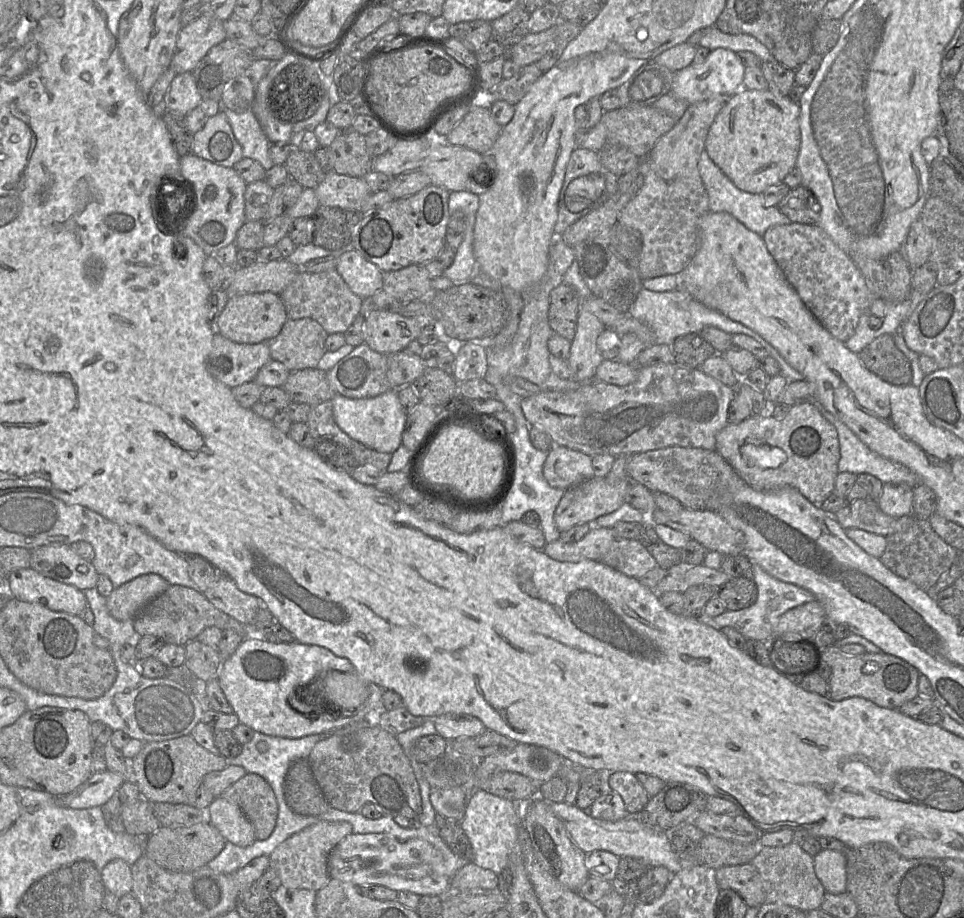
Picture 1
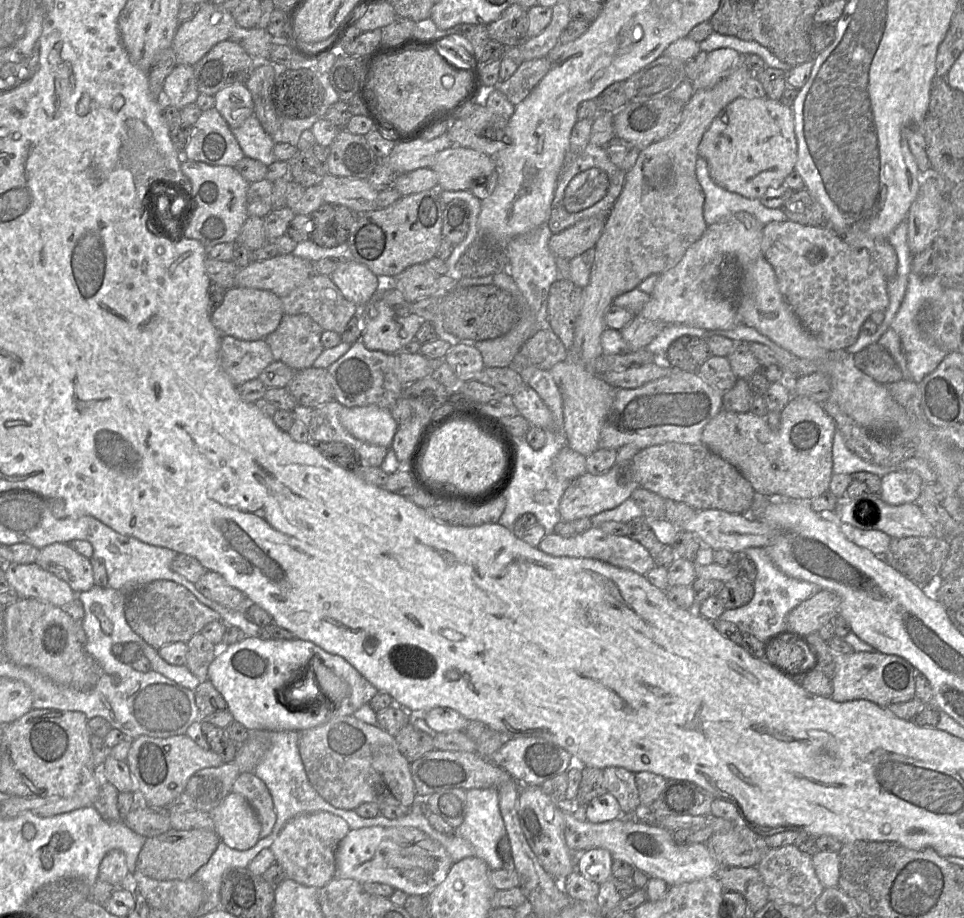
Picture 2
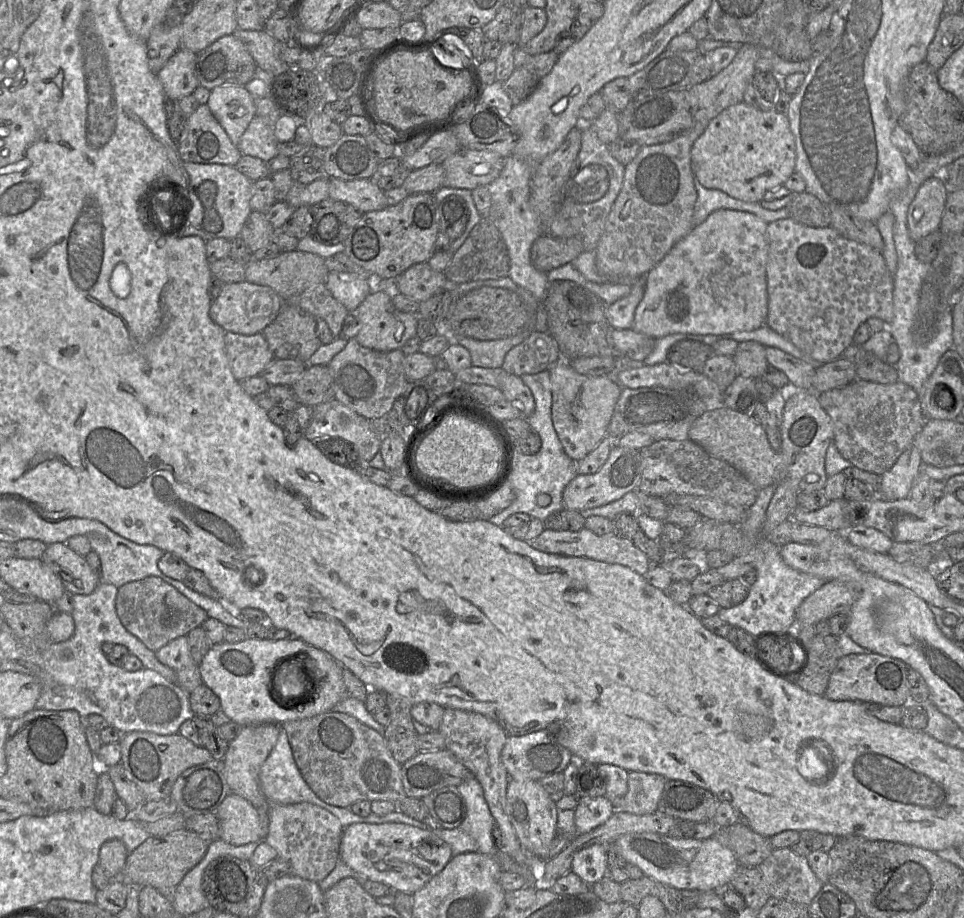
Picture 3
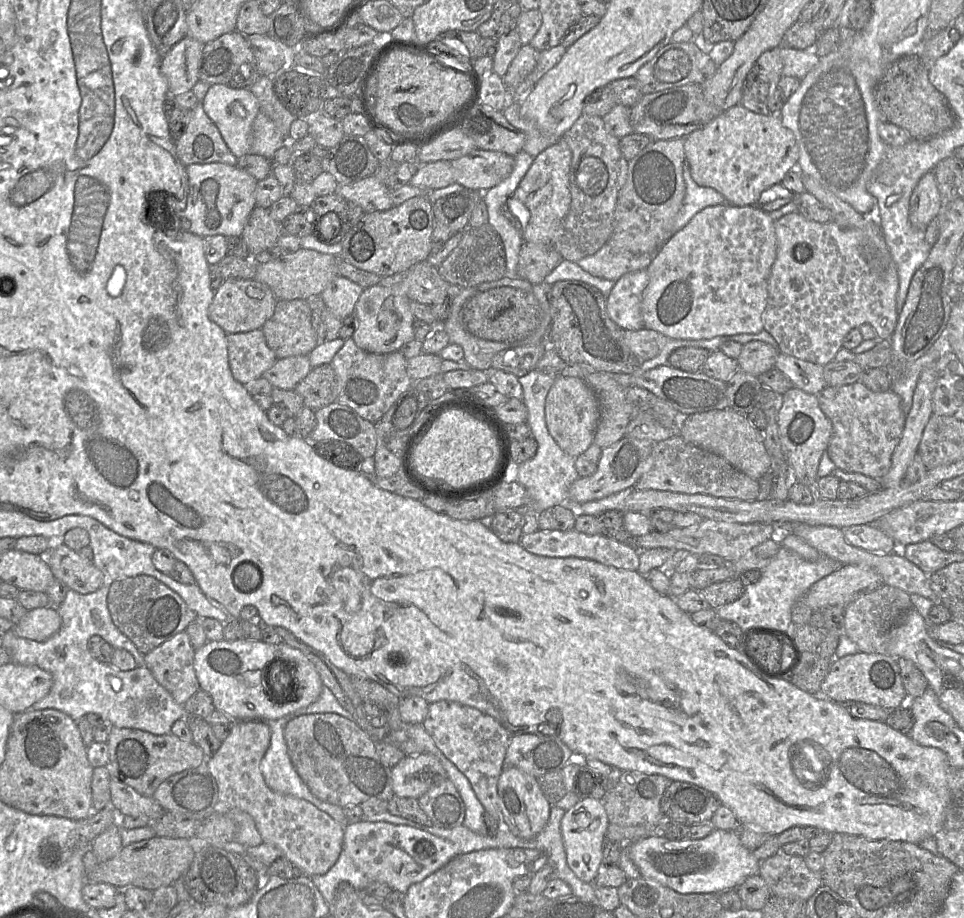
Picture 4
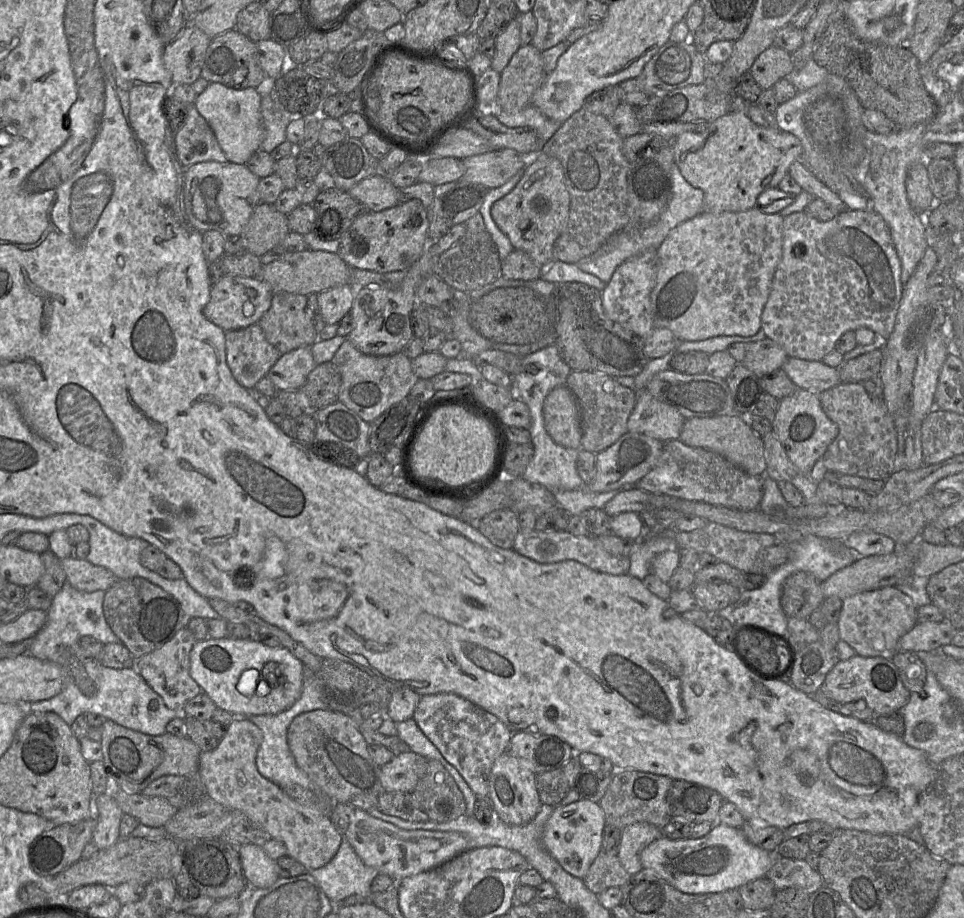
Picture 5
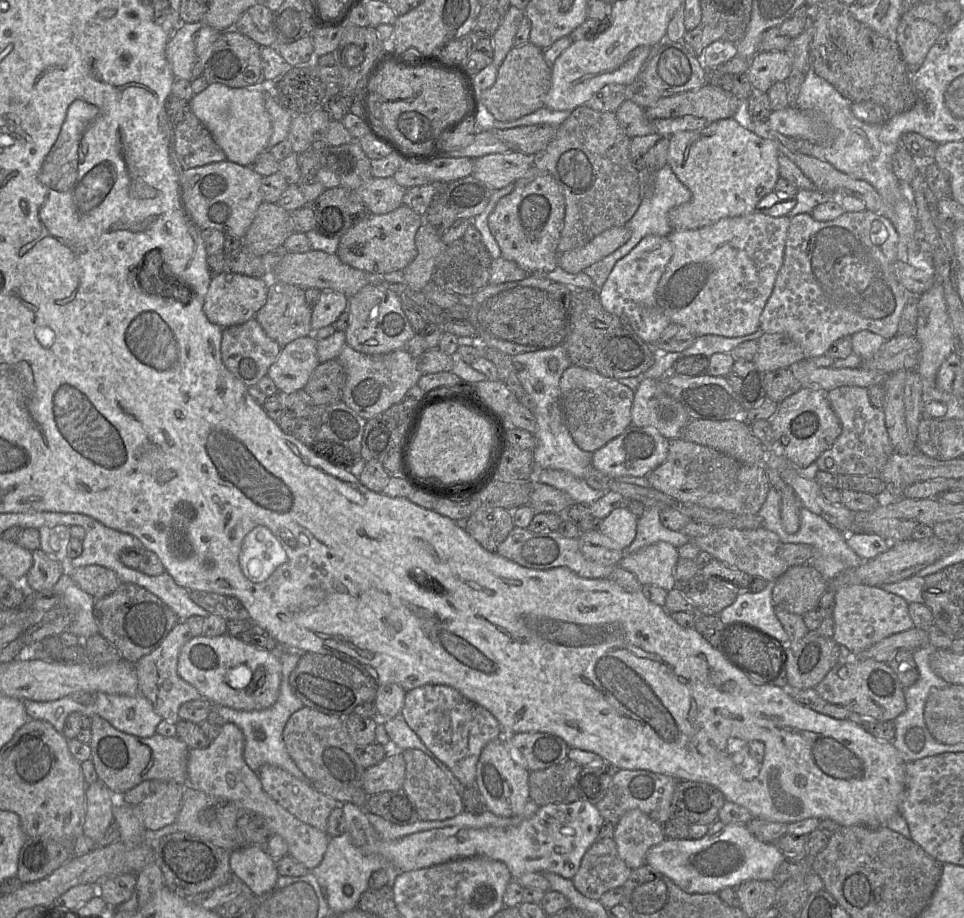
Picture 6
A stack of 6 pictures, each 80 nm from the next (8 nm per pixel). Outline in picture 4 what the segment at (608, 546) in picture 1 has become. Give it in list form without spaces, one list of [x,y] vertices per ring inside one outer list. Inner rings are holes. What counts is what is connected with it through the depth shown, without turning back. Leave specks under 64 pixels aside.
[[[575,529],[560,530],[537,530],[530,534],[525,534],[520,538],[519,544],[529,553],[556,558],[584,558],[596,561],[606,566],[618,569],[637,571],[639,566],[639,553],[630,545],[619,542],[604,534],[588,535]]]

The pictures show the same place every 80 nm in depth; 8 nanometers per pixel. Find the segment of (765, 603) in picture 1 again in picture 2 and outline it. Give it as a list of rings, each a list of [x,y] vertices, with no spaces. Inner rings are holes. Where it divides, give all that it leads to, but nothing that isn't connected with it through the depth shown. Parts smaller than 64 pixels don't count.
[[[763,547],[747,548],[742,555],[750,559],[756,566],[757,576],[752,583],[754,587],[753,598],[742,607],[725,610],[718,619],[732,622],[741,632],[748,633],[767,643],[774,634],[786,629],[788,613],[801,602],[813,597],[821,589],[816,584],[785,575],[774,565]]]

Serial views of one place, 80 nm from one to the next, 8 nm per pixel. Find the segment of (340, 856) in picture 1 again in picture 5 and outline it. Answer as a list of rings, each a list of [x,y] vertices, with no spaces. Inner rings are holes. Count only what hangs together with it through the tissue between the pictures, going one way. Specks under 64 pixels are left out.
[[[360,808],[354,809],[344,838],[367,866],[389,875],[397,882],[438,867],[469,850],[467,839],[458,832],[404,830],[373,818]]]

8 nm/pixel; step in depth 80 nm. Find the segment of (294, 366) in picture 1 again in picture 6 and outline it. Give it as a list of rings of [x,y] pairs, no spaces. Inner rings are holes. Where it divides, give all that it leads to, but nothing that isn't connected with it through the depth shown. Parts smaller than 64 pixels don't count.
[[[268,279],[266,302],[254,318],[281,347],[297,338],[313,335],[312,307],[306,302],[305,290]]]

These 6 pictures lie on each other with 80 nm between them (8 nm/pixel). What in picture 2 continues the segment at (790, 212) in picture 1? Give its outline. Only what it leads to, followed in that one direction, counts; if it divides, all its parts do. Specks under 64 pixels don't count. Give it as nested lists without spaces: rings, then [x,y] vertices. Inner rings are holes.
[[[806,189],[794,191],[780,209],[789,221],[805,226],[828,227],[823,207]]]

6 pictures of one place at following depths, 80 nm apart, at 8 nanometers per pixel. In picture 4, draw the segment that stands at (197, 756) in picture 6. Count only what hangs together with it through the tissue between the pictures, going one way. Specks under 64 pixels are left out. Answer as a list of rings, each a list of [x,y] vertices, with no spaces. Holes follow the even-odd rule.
[[[237,721],[219,750],[206,759],[217,783],[220,808],[248,813],[254,819],[263,842],[280,849],[282,857],[296,865],[304,875],[325,874],[343,851],[344,826],[308,801],[277,793],[268,787],[260,763],[270,740],[268,722]]]

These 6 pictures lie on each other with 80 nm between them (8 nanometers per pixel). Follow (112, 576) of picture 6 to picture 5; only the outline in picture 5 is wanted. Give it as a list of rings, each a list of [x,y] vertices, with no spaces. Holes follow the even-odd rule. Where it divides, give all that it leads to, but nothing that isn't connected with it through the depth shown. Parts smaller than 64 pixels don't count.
[[[70,556],[60,560],[60,564],[66,574],[66,582],[79,591],[107,591],[117,581],[109,570],[86,559]]]

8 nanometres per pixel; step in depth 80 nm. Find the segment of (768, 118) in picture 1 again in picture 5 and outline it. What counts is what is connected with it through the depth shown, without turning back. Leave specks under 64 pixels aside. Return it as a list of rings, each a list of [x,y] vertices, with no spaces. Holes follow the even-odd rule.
[[[740,108],[716,119],[702,132],[685,132],[671,142],[674,164],[685,180],[704,193],[703,212],[743,212],[757,205],[758,196],[772,188],[788,174],[789,167],[802,159],[803,147],[799,139],[780,129],[755,124]]]

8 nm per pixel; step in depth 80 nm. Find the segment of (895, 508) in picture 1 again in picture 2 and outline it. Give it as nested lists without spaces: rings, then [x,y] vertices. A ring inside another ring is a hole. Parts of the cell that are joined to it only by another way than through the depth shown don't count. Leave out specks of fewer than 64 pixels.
[[[896,469],[881,478],[880,498],[889,505],[915,503],[924,485],[912,471]]]

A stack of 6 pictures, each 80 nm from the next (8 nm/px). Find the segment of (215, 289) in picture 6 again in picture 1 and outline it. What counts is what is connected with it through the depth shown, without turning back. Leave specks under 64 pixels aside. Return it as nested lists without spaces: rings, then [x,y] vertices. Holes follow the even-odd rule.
[[[258,292],[229,297],[224,309],[215,319],[214,327],[217,333],[237,343],[266,343],[280,333],[287,320],[287,313],[279,294]]]

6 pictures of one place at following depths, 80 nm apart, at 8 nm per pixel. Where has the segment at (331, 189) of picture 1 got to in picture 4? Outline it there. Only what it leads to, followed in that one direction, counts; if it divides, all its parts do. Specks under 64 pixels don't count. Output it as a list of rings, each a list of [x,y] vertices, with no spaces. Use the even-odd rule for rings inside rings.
[[[375,175],[351,183],[339,184],[337,193],[359,205],[364,212],[383,211],[394,206],[391,190]]]

